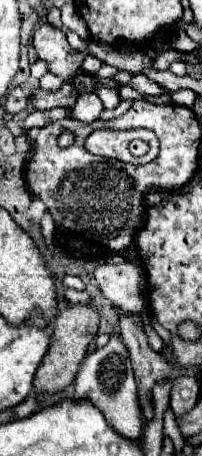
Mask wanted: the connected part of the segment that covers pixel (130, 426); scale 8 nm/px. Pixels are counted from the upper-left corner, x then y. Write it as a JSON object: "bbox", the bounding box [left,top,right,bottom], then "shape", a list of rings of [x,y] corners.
{"bbox":[75,334,143,438],"shape":[[[113,334],[103,348],[93,350],[85,356],[75,378],[75,398],[89,398],[91,402],[95,402],[103,410],[103,414],[107,414],[107,420],[113,422],[119,434],[127,434],[127,438],[135,438],[135,434],[139,434],[139,422],[143,422],[143,416],[139,414],[135,374],[131,368],[129,350],[119,336]]]}

